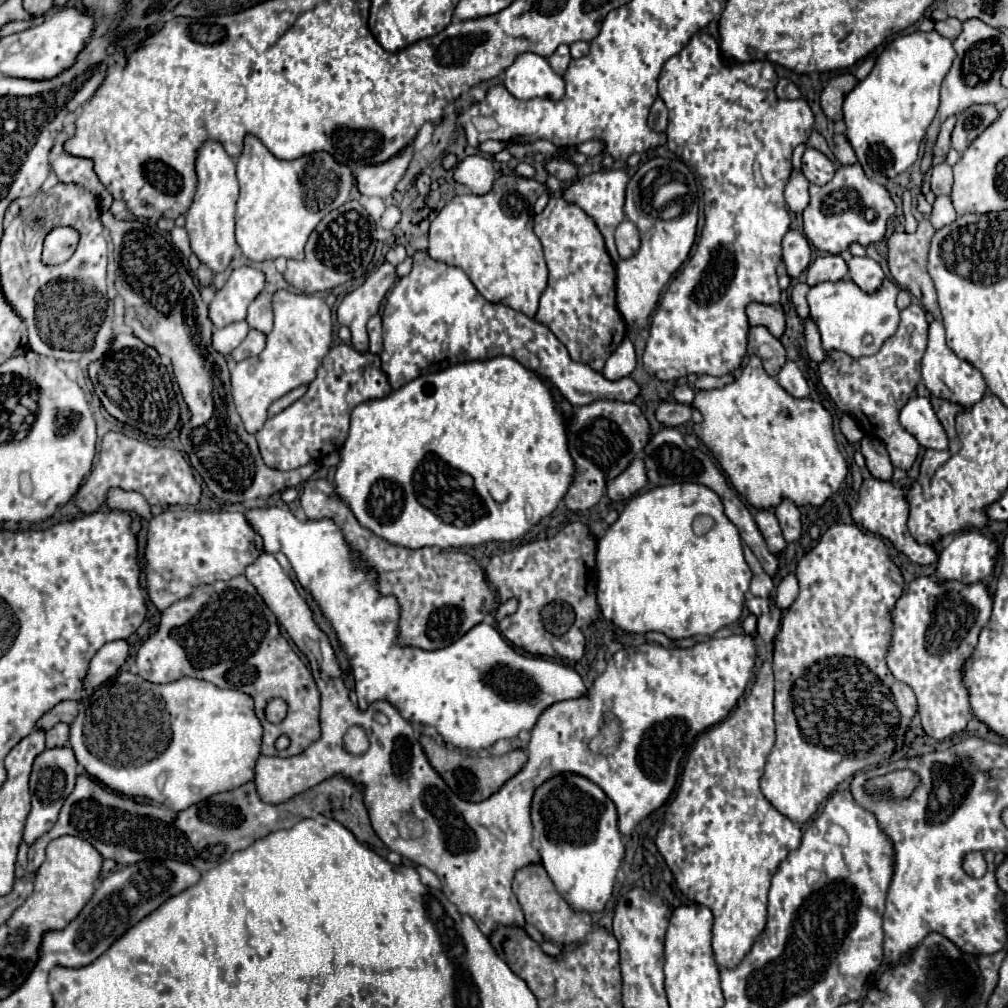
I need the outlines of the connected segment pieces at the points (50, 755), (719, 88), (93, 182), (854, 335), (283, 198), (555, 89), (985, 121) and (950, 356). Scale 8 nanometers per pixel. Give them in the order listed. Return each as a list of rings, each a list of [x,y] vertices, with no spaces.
[[[63,746],[63,750],[45,750],[35,758],[33,772],[31,772],[31,782],[29,782],[29,788],[31,788],[31,812],[27,816],[25,832],[23,832],[23,840],[29,846],[39,836],[43,836],[45,832],[49,832],[53,828],[65,798],[75,788],[75,776],[77,776],[75,768],[77,768],[77,760],[75,760],[73,750],[69,746]]]
[[[697,32],[679,54],[665,62],[657,84],[659,98],[669,110],[667,148],[687,166],[695,168],[701,178],[705,226],[693,256],[671,280],[653,314],[649,340],[643,352],[643,366],[651,376],[663,382],[689,374],[723,376],[737,370],[747,354],[747,304],[779,302],[781,290],[775,268],[777,262],[781,262],[781,240],[791,226],[791,216],[783,200],[783,186],[791,174],[793,148],[809,140],[813,112],[803,98],[777,98],[777,74],[771,62],[727,60],[717,40],[705,32]]]
[[[61,154],[59,158],[55,158],[51,162],[53,172],[57,174],[57,178],[61,182],[73,182],[83,186],[85,190],[89,190],[97,202],[101,212],[109,210],[113,198],[111,194],[105,190],[105,186],[99,182],[97,174],[93,172],[93,162],[89,158],[79,158],[79,156],[71,156],[71,154]]]
[[[887,278],[883,280],[881,290],[875,294],[861,292],[861,288],[855,286],[855,282],[851,280],[821,282],[813,286],[807,294],[807,302],[811,306],[811,318],[819,328],[823,350],[839,350],[849,354],[851,358],[877,354],[883,342],[891,334],[895,334],[899,326],[899,308],[895,306],[897,294],[899,288]]]
[[[245,136],[245,150],[237,158],[237,180],[241,186],[241,194],[239,194],[237,212],[235,212],[235,240],[241,252],[253,262],[275,260],[279,256],[301,260],[309,234],[315,230],[315,226],[321,222],[323,216],[327,216],[331,210],[347,202],[351,186],[353,186],[351,170],[347,166],[337,164],[333,156],[315,152],[291,162],[279,160],[255,136]]]
[[[531,52],[521,54],[515,64],[505,70],[505,88],[519,100],[561,100],[565,94],[563,78],[551,70],[545,58]]]
[[[979,104],[979,106],[969,106],[963,114],[957,116],[955,130],[951,134],[951,146],[957,152],[965,152],[969,144],[995,120],[999,118],[999,112],[995,104]]]
[[[933,320],[929,324],[929,342],[927,342],[925,356],[921,360],[921,372],[923,372],[925,386],[933,396],[961,404],[965,408],[977,404],[987,392],[987,384],[985,384],[981,372],[975,366],[971,366],[969,362],[957,358],[955,352],[945,344],[945,328],[943,328],[943,322],[937,322],[937,320]]]

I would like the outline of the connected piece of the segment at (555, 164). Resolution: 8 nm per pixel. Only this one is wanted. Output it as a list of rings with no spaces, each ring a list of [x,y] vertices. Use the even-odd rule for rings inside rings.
[[[547,160],[545,164],[547,174],[559,178],[561,182],[573,182],[577,178],[577,166],[571,162],[559,162],[559,160]]]

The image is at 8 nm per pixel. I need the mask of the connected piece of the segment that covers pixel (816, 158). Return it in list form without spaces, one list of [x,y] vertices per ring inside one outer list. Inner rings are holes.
[[[807,148],[805,154],[803,154],[803,166],[801,166],[805,178],[813,184],[827,184],[831,178],[833,178],[833,162],[819,150],[815,148]]]

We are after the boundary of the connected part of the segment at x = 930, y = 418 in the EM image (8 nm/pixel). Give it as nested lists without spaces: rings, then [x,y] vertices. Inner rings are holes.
[[[913,396],[903,408],[901,408],[901,426],[917,438],[917,442],[923,448],[933,448],[933,450],[947,450],[949,440],[947,434],[937,420],[929,398]]]

